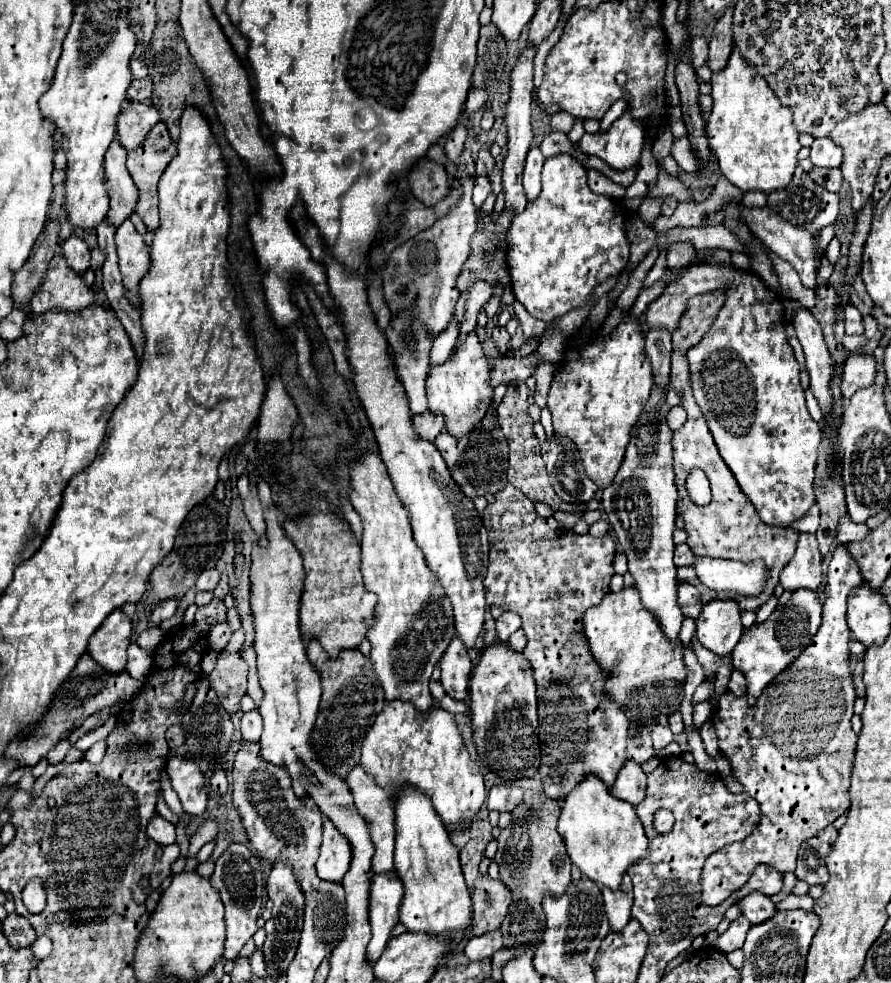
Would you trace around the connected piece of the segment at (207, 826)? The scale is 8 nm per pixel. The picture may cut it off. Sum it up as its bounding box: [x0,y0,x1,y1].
[188,820,218,856]

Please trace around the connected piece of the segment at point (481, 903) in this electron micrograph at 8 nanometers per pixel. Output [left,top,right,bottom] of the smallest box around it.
[472,874,512,936]

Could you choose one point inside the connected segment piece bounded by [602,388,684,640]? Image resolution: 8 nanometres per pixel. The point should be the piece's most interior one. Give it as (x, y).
(640, 504)

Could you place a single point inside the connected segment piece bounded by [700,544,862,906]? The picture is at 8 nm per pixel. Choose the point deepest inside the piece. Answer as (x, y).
(792, 752)

